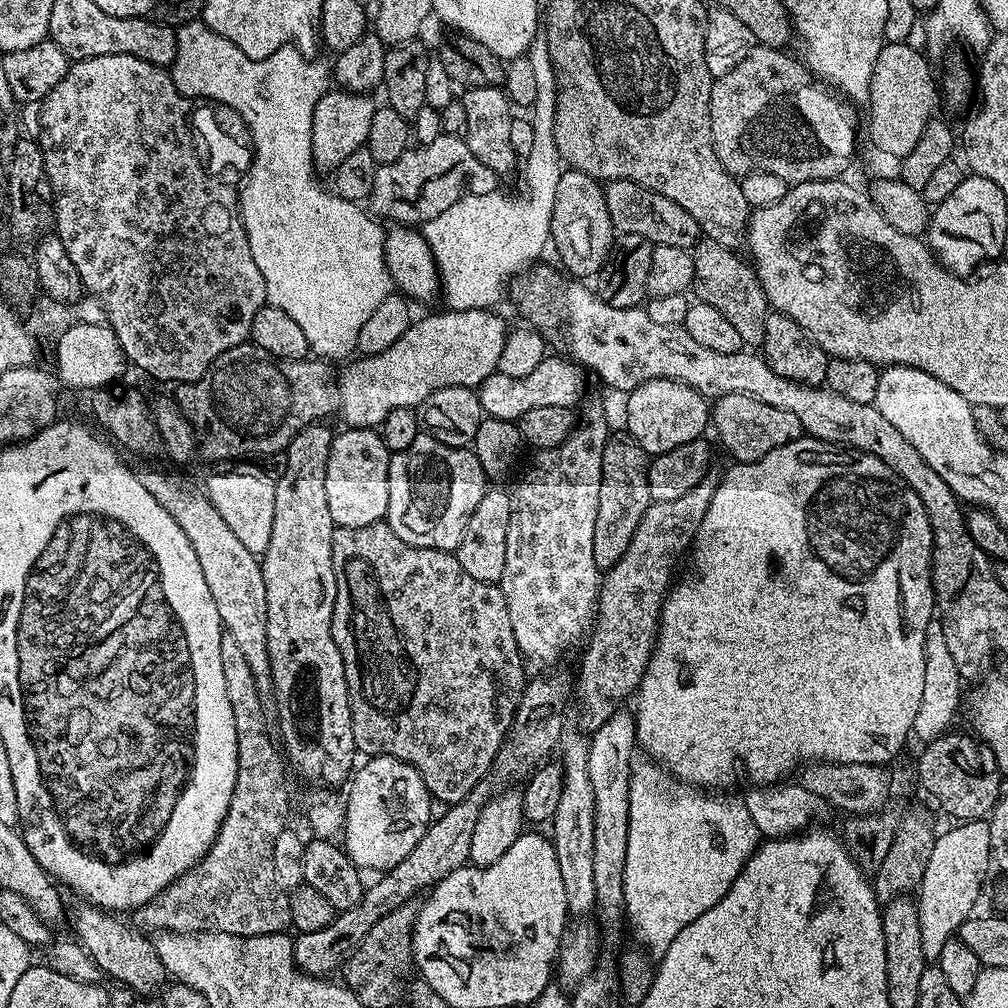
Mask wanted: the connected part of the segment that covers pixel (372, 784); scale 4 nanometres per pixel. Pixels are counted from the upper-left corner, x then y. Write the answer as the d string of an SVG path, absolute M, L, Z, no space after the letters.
M373 756L365 759L359 767L355 769L350 783L347 785L346 807L344 809L344 830L342 833L343 851L347 852L352 863L361 870L373 868L376 874L383 874L389 868L398 866L414 846L418 846L418 838L426 834L428 825L434 819L434 801L432 795L426 790L426 782L418 774L414 766L402 762L393 756Z

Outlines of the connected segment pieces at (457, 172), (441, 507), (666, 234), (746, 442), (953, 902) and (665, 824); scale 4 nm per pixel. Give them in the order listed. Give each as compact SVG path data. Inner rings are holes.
M441 134L434 142L409 147L402 158L377 167L370 197L371 211L377 217L389 216L397 225L427 225L436 220L442 210L450 210L462 196L488 196L497 191L496 183L496 172L474 158L467 140Z
M421 434L390 458L390 502L386 523L410 546L455 553L462 542L466 522L474 514L490 481L475 453L451 448L431 434Z
M609 180L604 184L606 210L610 210L612 227L617 233L642 234L652 245L678 246L689 250L696 247L702 239L698 222L690 218L690 213L682 210L678 202L670 202L662 194L650 190L632 180Z
M750 394L715 397L710 408L710 424L714 432L716 428L721 446L733 456L731 459L737 464L758 462L758 458L766 458L770 450L778 450L778 446L786 446L805 435L802 422L798 422L792 412L778 410L778 406L770 406L762 402L760 397Z
M987 819L969 820L953 825L954 828L939 833L934 844L926 873L920 880L916 896L921 923L921 945L925 961L937 961L946 942L953 939L972 909L992 867L992 843Z
M637 759L632 765L628 791L630 822L624 867L624 910L645 944L643 947L659 958L670 950L670 942L678 938L678 933L686 930L694 918L706 914L730 890L734 878L742 874L746 862L760 847L762 837L743 799L706 794L705 789L685 784L651 759L643 759Z

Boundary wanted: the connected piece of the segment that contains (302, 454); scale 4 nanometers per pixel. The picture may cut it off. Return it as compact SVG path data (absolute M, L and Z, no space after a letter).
M324 422L307 424L288 443L286 470L282 470L282 478L275 480L274 526L270 530L270 546L266 546L260 560L262 578L266 582L266 646L272 675L270 692L276 695L276 712L280 715L279 739L287 763L291 767L293 764L297 774L305 776L312 786L343 785L353 775L358 760L352 737L346 670L342 654L332 637L336 575L332 565L334 525L330 518L330 505L326 502L326 462L330 458L334 432L326 425Z

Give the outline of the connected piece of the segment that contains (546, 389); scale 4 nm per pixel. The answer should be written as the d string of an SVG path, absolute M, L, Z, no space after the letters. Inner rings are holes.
M552 354L545 355L544 360L538 362L538 367L522 378L510 378L507 374L492 372L490 378L482 381L478 389L481 413L485 417L518 422L526 414L530 414L530 410L538 410L542 406L571 409L572 403L579 398L580 391L584 388L585 373L571 359L568 360Z

